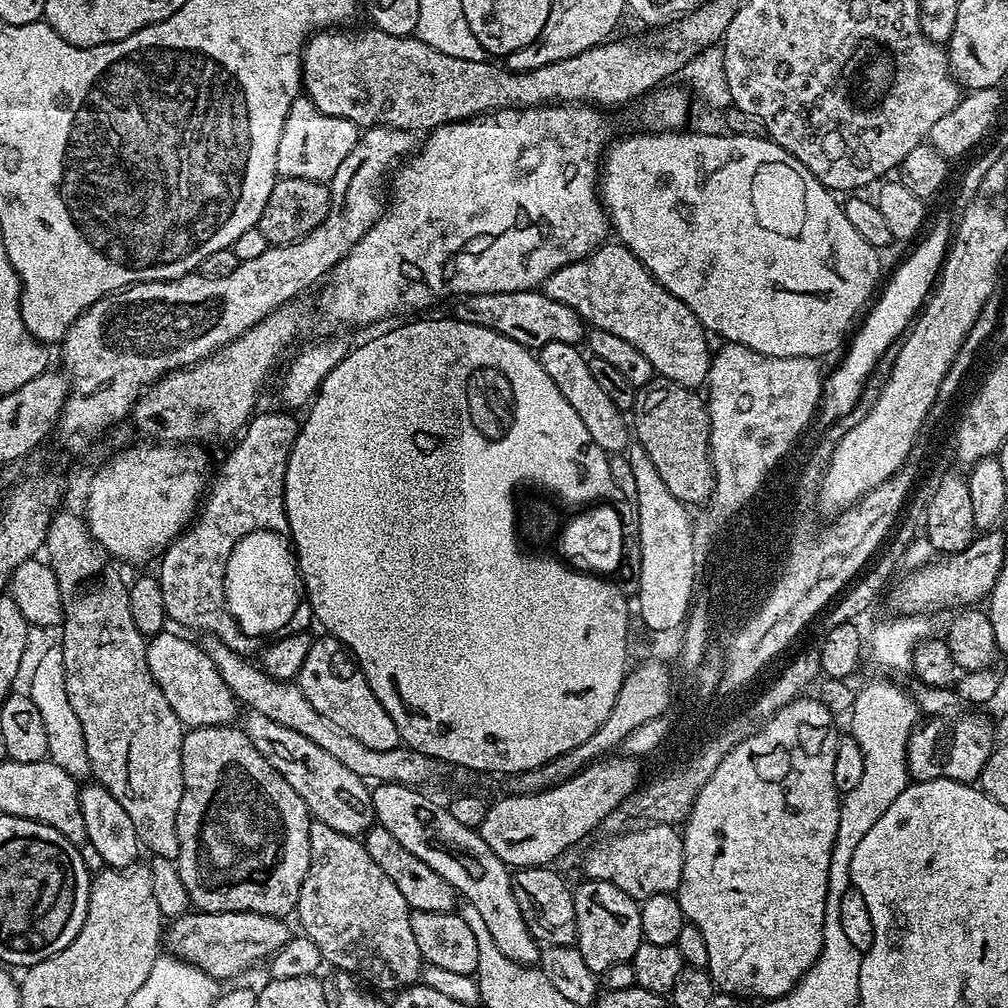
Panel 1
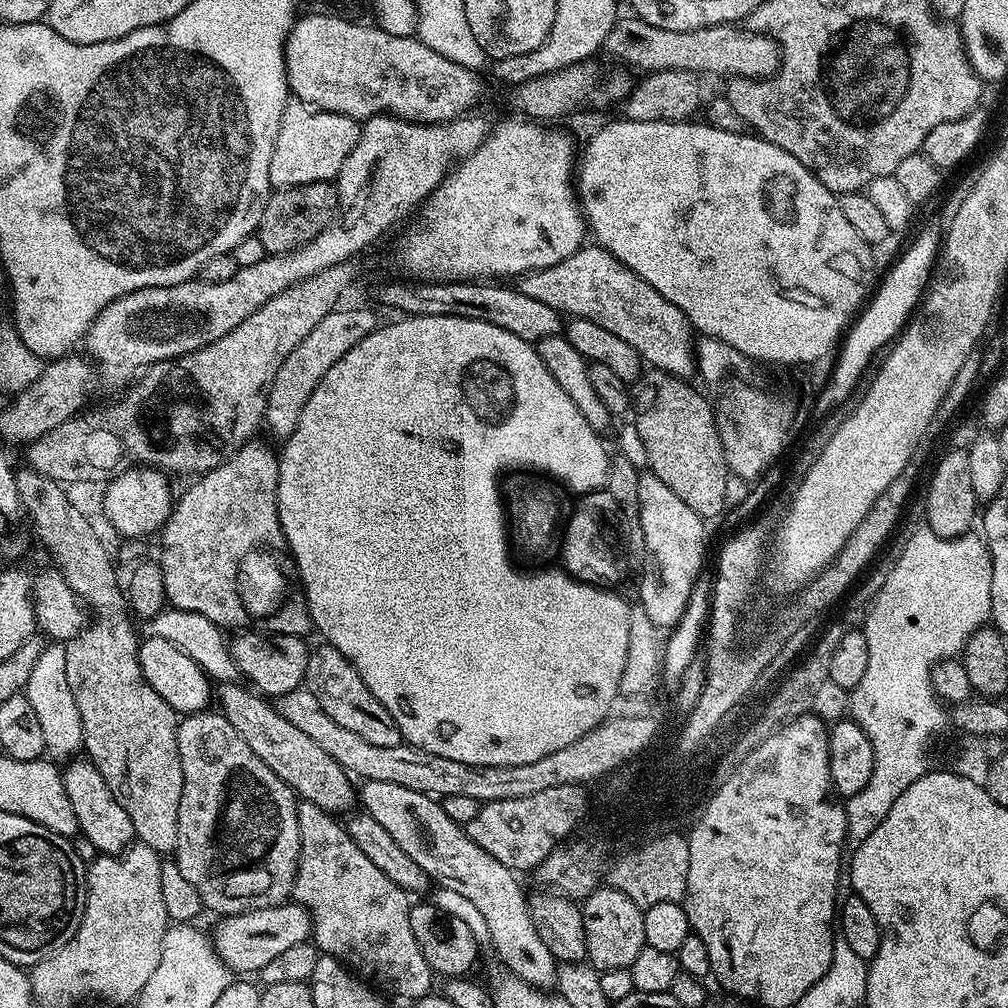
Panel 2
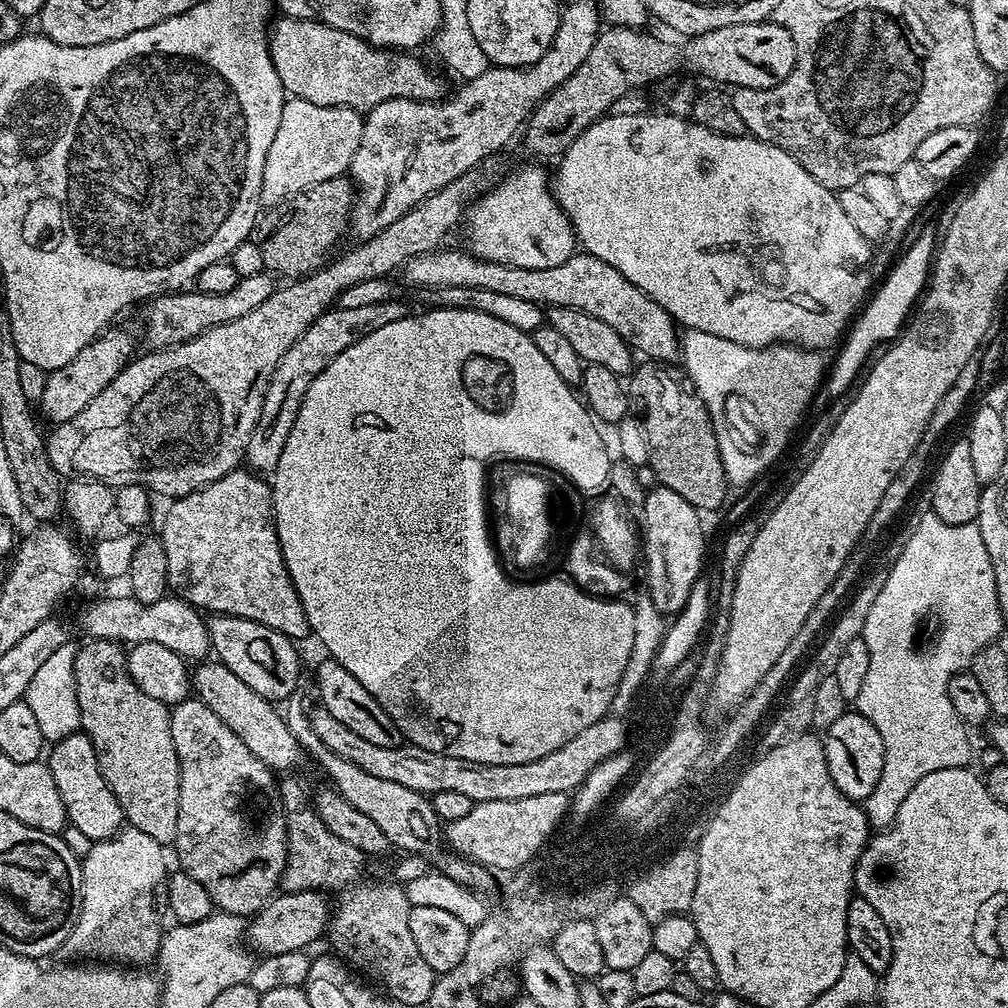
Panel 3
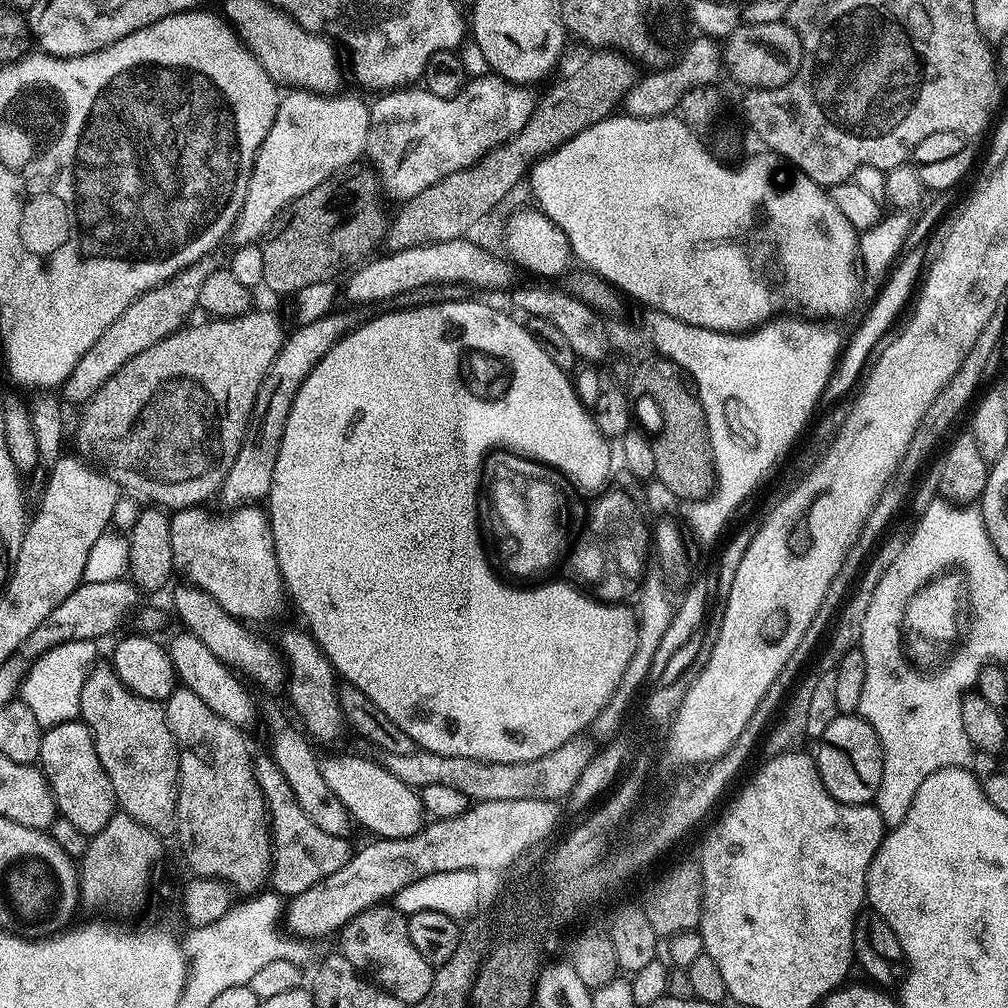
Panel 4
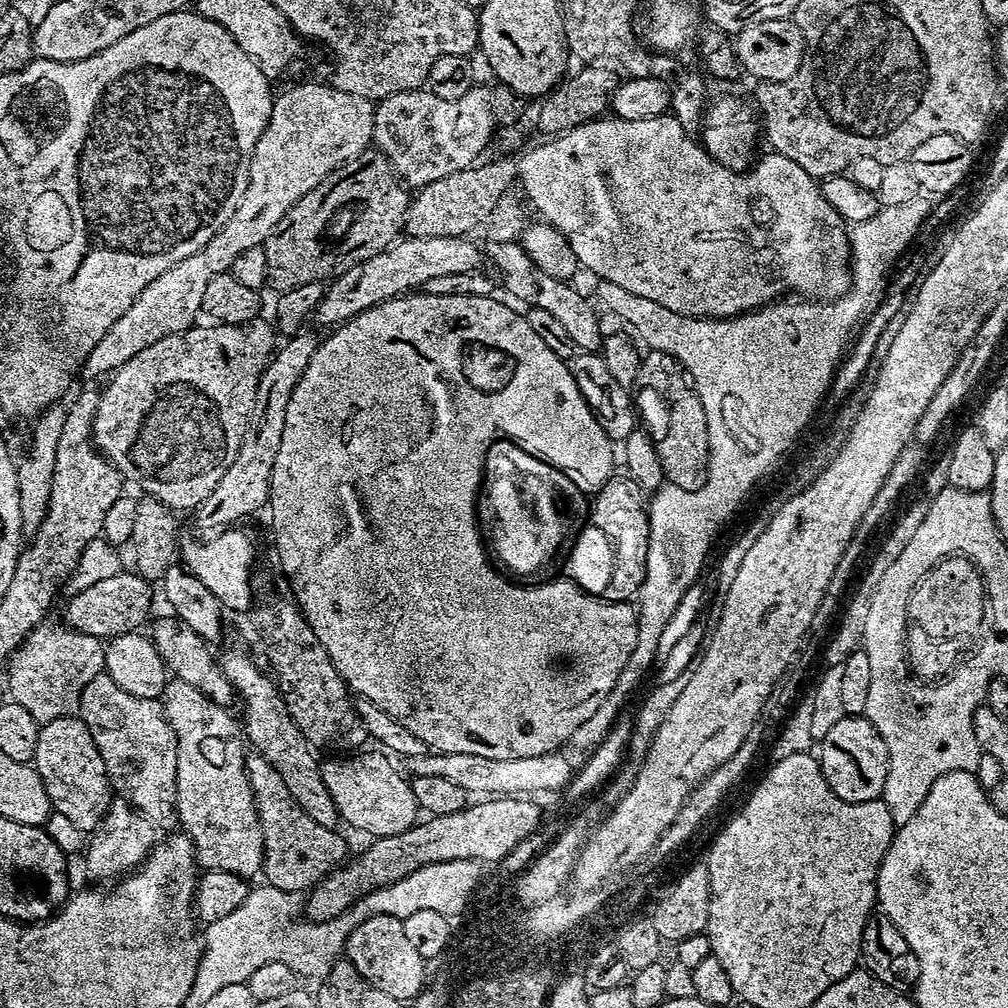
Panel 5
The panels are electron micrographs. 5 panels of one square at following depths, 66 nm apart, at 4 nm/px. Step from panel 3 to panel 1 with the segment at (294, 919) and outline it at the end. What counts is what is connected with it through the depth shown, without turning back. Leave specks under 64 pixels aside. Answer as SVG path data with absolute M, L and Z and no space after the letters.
M189 911L171 921L172 929L166 932L166 948L171 955L197 964L203 972L218 982L247 970L259 960L267 961L290 939L283 919L253 912L202 912Z

